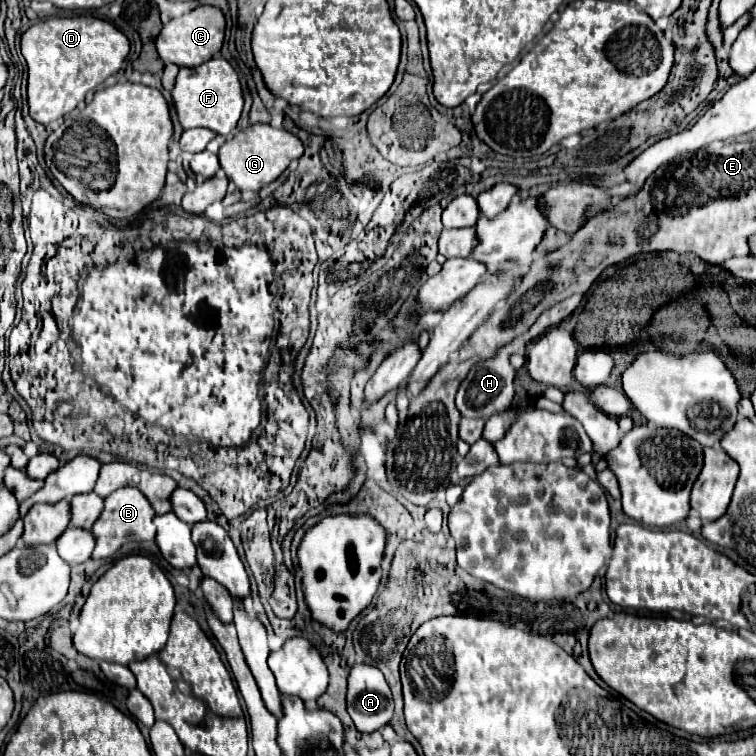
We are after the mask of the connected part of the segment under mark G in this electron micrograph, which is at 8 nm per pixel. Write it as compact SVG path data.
M251 124L245 130L241 130L237 136L227 140L219 150L221 168L241 192L261 190L269 182L279 178L291 160L301 158L301 156L303 156L301 140L293 132L273 128L271 124Z

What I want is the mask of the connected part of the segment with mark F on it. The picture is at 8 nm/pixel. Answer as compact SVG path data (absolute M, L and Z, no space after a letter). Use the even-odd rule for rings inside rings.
M213 56L209 62L197 68L181 68L171 94L179 122L185 130L203 126L225 136L237 126L237 120L243 110L243 90L239 76L223 56Z

